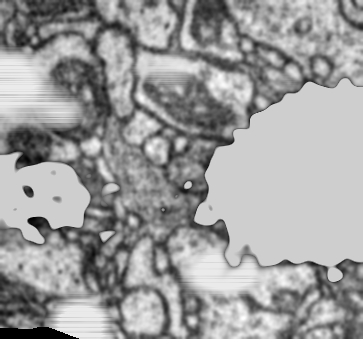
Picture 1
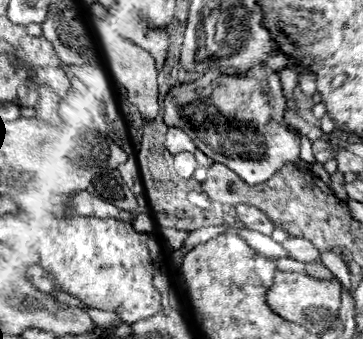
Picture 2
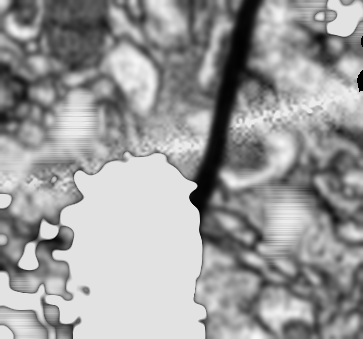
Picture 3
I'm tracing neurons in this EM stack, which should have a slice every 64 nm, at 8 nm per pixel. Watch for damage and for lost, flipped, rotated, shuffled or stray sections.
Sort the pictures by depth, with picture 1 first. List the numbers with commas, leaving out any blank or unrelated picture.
1, 2, 3

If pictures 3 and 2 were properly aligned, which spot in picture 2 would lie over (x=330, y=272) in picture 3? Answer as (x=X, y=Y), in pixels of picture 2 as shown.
(x=348, y=255)

